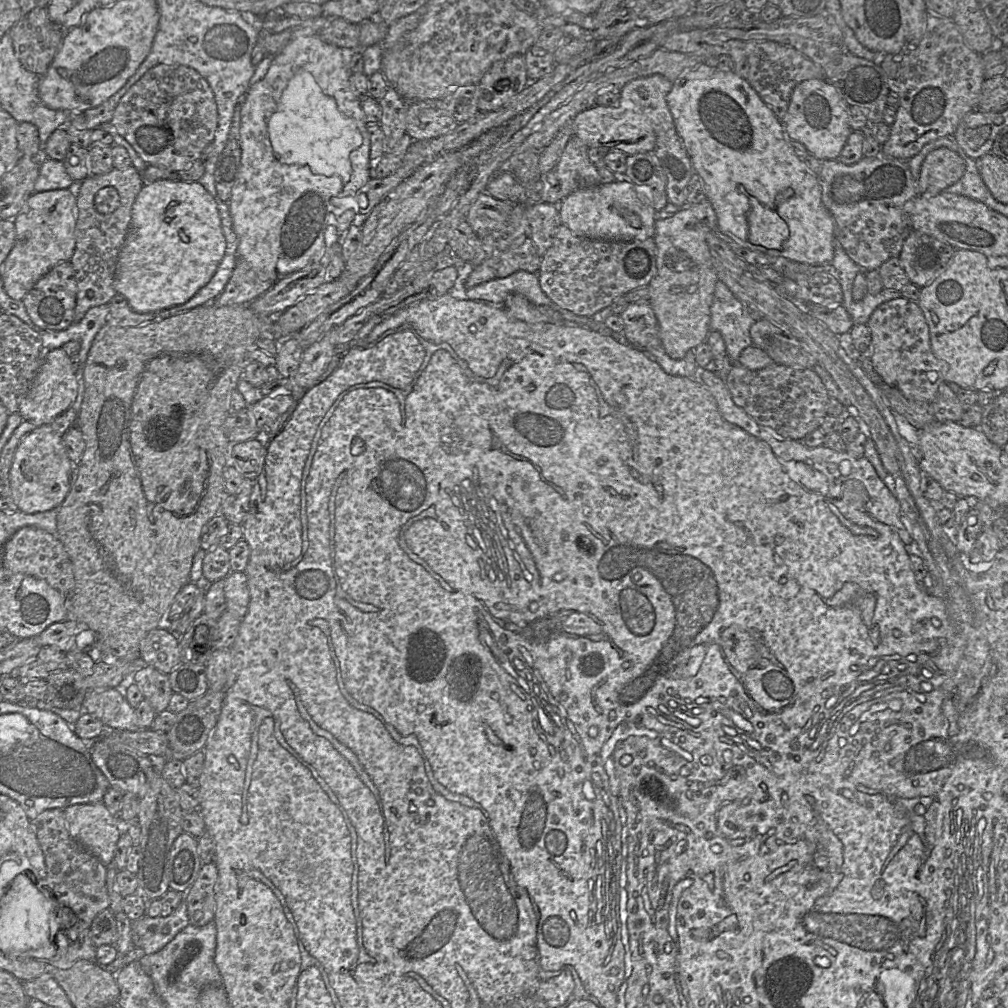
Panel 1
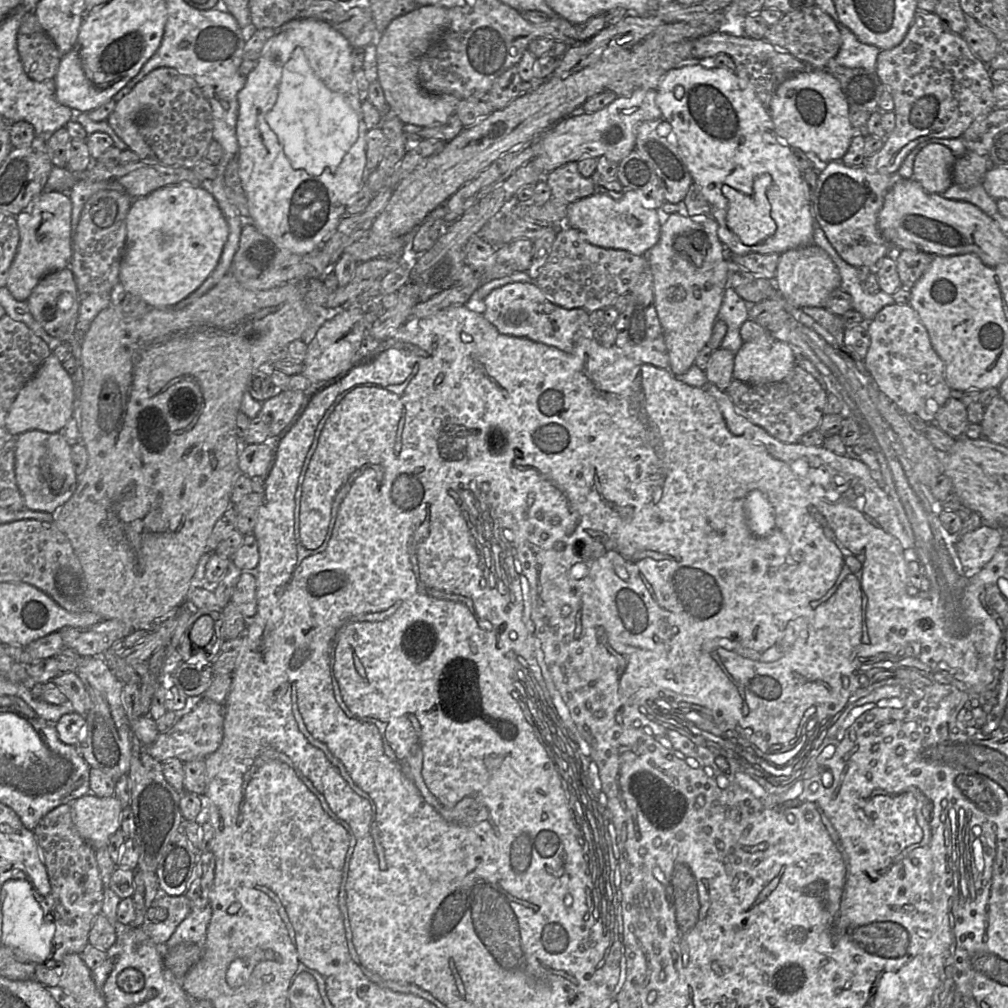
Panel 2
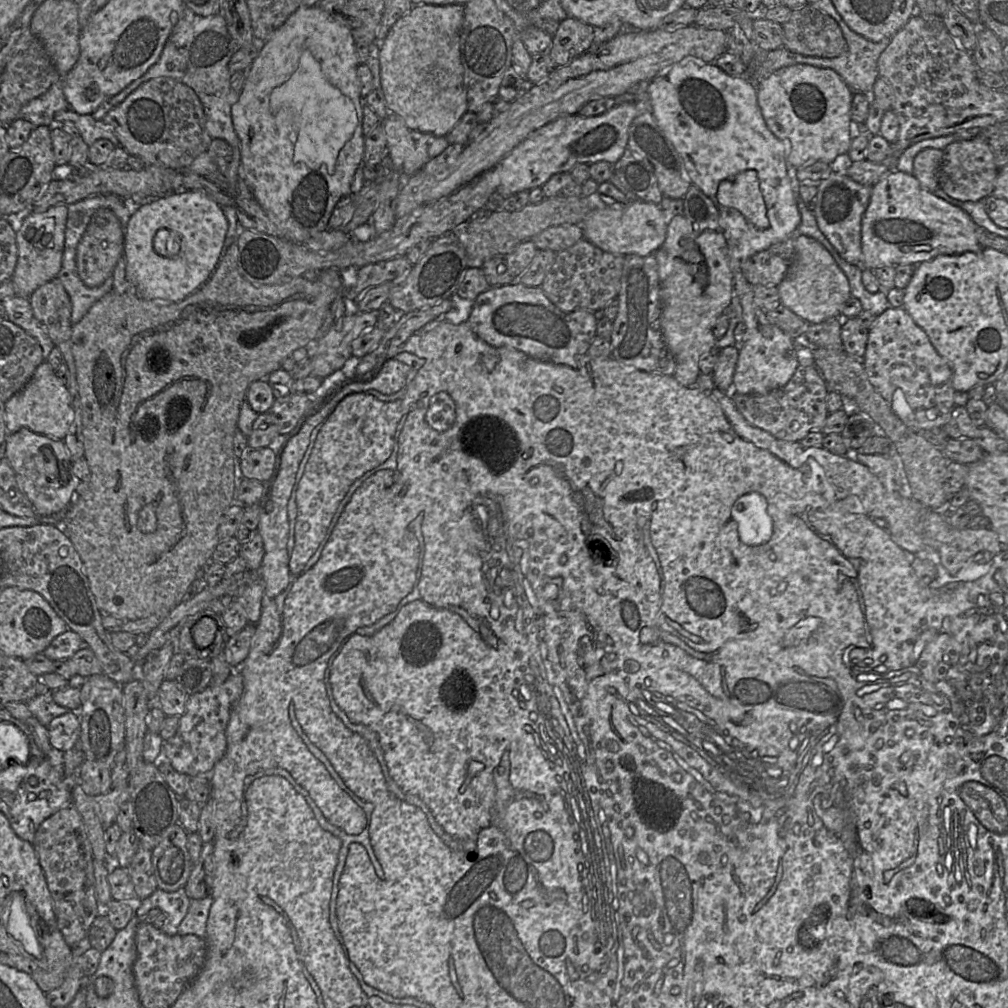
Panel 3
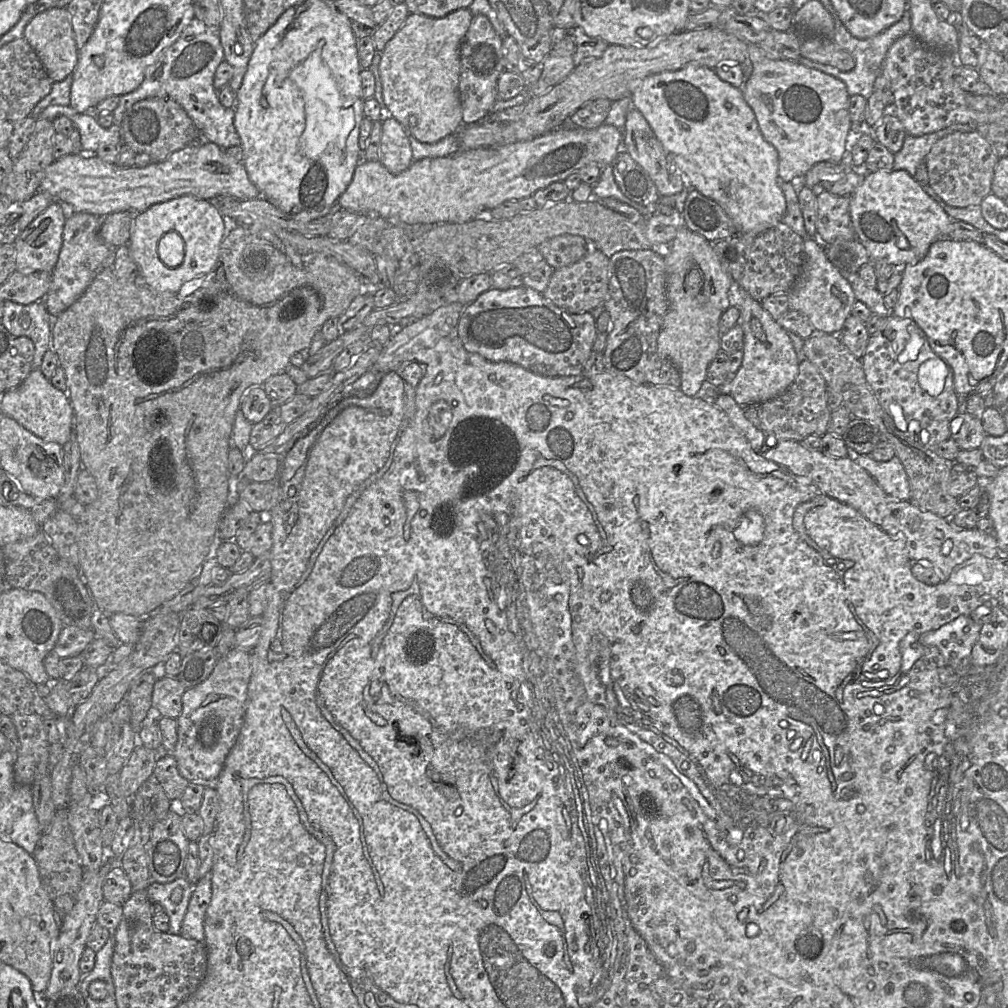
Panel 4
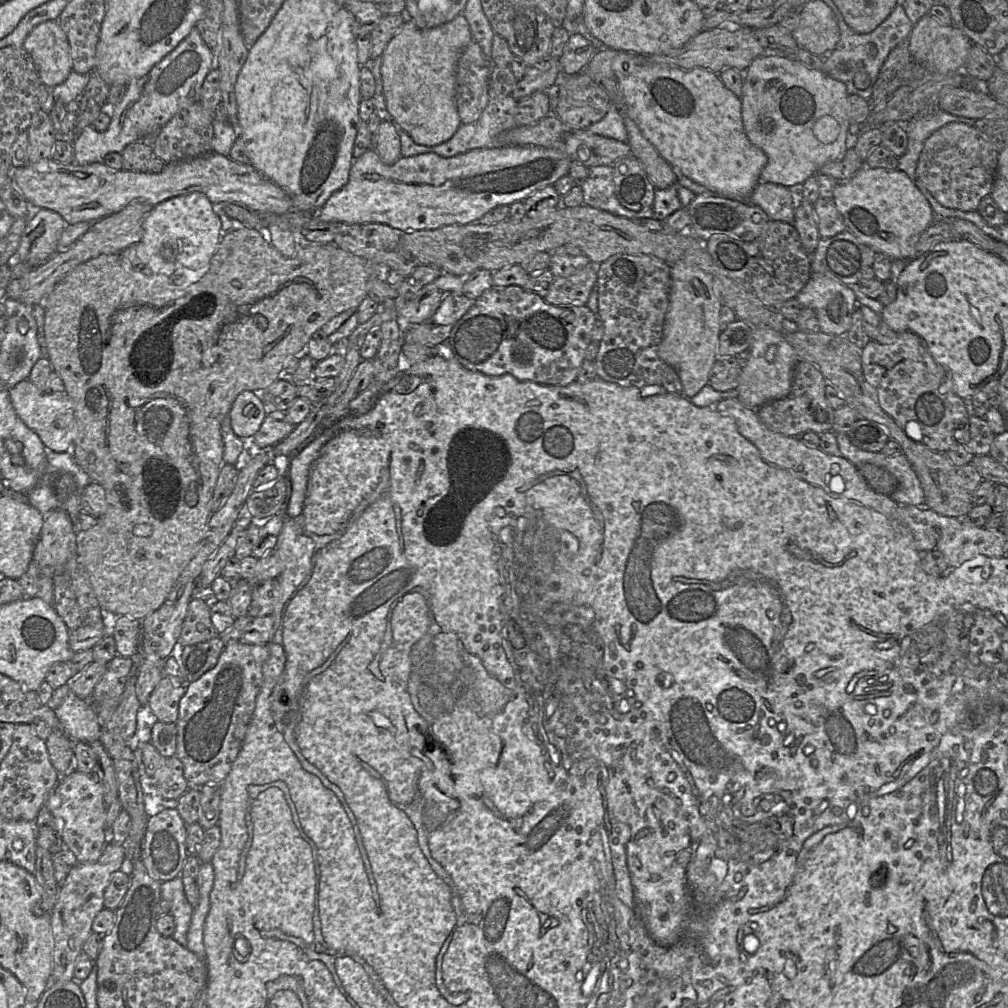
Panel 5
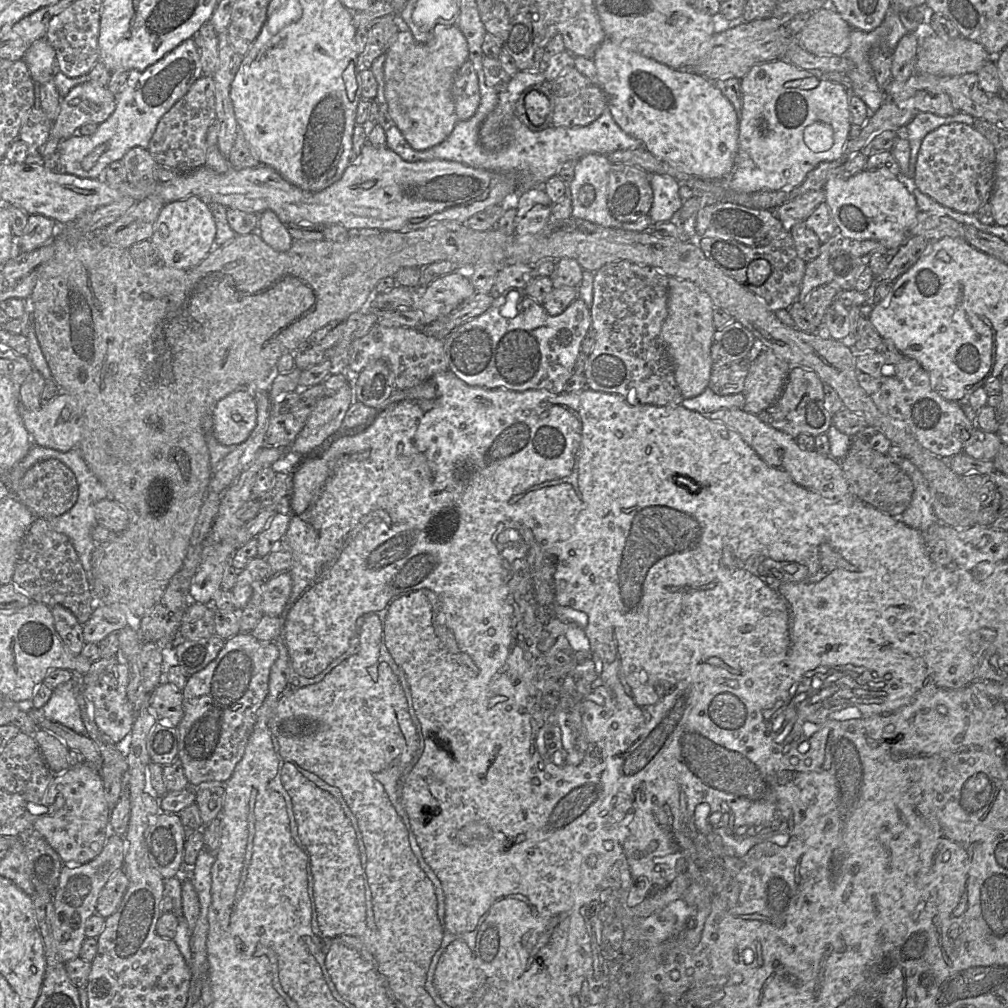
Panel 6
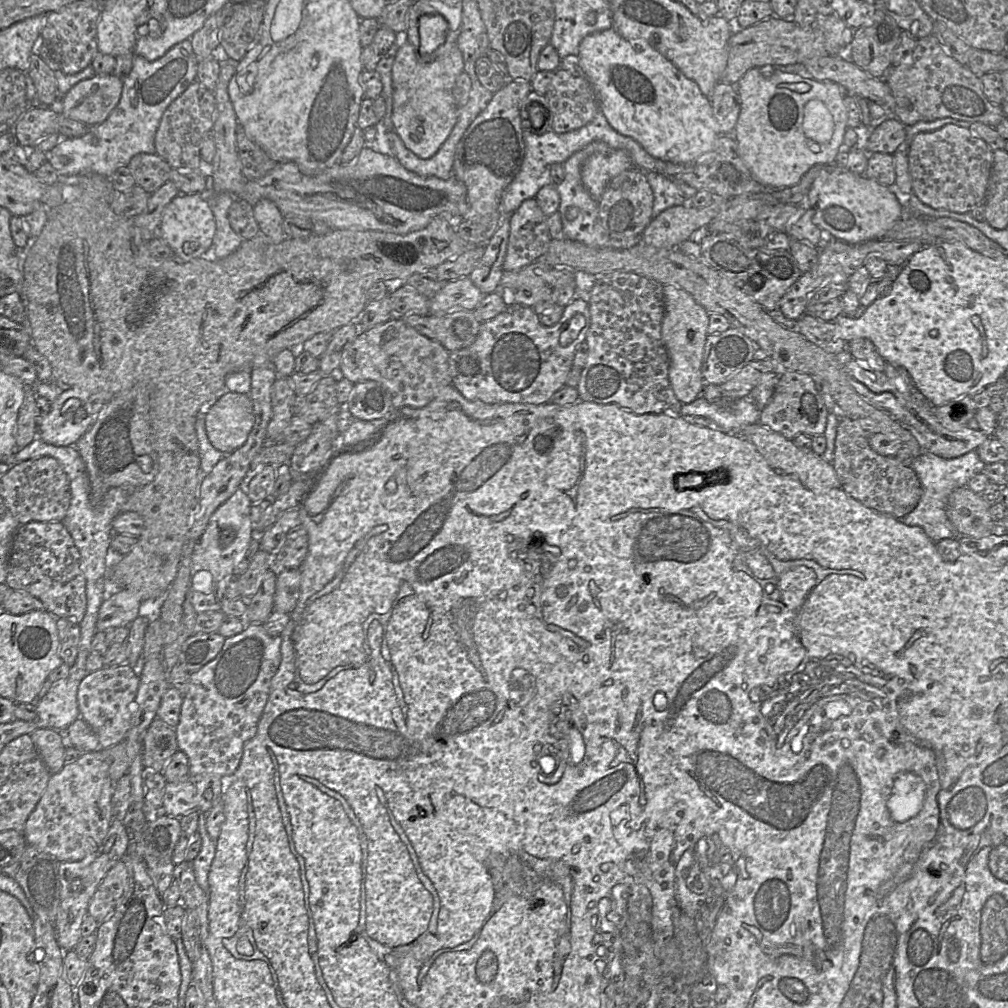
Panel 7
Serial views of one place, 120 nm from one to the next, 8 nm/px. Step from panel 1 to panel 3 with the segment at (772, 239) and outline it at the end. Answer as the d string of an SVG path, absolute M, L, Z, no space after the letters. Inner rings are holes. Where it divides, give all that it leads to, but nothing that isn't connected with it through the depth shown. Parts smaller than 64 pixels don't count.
M755 170L741 172L733 180L722 180L717 199L725 207L737 210L758 229L769 227L767 208Z

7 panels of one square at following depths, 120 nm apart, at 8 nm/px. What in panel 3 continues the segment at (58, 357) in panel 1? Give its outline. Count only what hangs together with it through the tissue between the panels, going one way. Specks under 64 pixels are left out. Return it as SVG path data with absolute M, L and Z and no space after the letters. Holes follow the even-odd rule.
M47 361L42 362L36 368L30 381L21 391L5 402L7 435L21 428L28 428L51 439L63 440L72 421L73 409L70 393Z

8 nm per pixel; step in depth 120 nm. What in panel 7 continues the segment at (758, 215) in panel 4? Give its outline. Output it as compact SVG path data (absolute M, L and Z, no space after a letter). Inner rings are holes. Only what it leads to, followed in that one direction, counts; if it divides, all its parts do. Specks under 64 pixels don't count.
M614 28L595 32L587 35L580 43L578 52L579 64L585 73L585 77L591 83L598 98L599 109L605 115L610 126L624 136L631 137L638 142L652 157L673 164L684 164L698 160L704 154L713 150L715 140L720 136L719 126L713 116L710 98L702 94L699 86L694 81L684 76L670 61L658 53L644 39L625 39Z

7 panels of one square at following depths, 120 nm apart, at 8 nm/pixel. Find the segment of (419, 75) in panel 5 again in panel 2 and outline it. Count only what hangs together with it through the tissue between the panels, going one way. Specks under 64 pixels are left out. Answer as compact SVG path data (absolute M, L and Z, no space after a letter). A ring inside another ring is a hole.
M417 6L411 12L392 20L384 32L376 39L377 81L385 96L387 108L391 110L407 128L431 127L444 123L455 114L459 99L450 94L431 94L424 91L418 81L418 67L422 56L441 35L447 23L448 11L440 6Z

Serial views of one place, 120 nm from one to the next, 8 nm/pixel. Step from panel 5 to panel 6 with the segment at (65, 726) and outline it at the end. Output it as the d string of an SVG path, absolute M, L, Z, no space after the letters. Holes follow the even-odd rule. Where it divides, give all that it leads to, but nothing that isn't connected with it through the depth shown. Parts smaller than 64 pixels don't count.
M78 676L56 687L48 702L40 709L46 718L58 722L78 734L85 734L85 726L77 701Z

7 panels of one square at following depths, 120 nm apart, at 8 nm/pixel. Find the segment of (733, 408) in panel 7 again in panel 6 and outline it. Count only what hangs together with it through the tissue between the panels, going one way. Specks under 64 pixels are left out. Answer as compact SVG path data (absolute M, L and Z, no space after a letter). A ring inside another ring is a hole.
M707 387L700 395L685 398L681 405L691 411L701 414L711 414L720 409L743 409L745 404L744 394L717 395Z

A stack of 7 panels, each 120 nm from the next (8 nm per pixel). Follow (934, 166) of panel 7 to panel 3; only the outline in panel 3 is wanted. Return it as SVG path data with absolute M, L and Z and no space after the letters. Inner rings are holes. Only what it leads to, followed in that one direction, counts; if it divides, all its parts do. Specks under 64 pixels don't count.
M980 133L969 140L950 143L943 150L939 169L939 188L959 201L978 201L992 195L999 172L988 140Z

